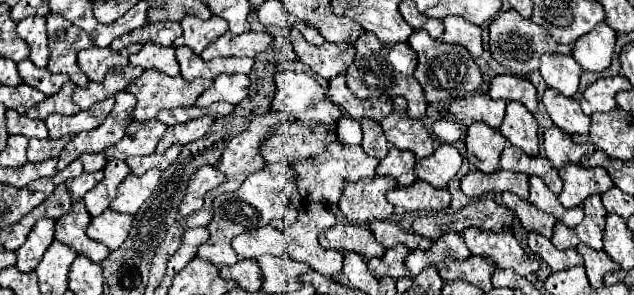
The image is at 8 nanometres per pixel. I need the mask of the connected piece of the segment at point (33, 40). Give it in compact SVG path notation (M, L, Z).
M30 17L18 23L18 35L28 43L30 47L30 61L44 69L50 51L48 51L48 37L46 37L46 19L44 17Z

